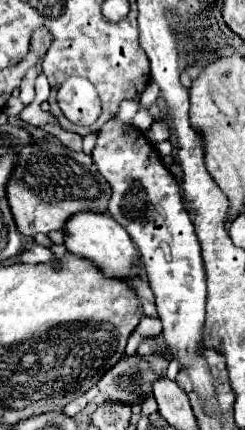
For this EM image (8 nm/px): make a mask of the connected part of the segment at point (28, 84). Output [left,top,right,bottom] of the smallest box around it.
[20,67,40,105]

